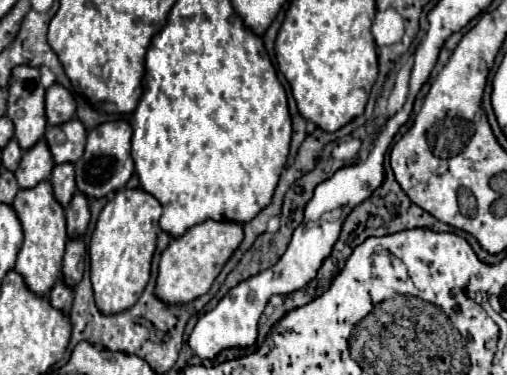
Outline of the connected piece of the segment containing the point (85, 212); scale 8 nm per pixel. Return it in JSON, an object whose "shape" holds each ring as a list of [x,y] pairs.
{"shape":[[[77,191],[77,197],[73,197],[73,201],[69,201],[69,205],[65,207],[65,217],[67,217],[69,237],[85,233],[85,229],[89,225],[89,205],[87,205],[87,197],[83,193]]]}

